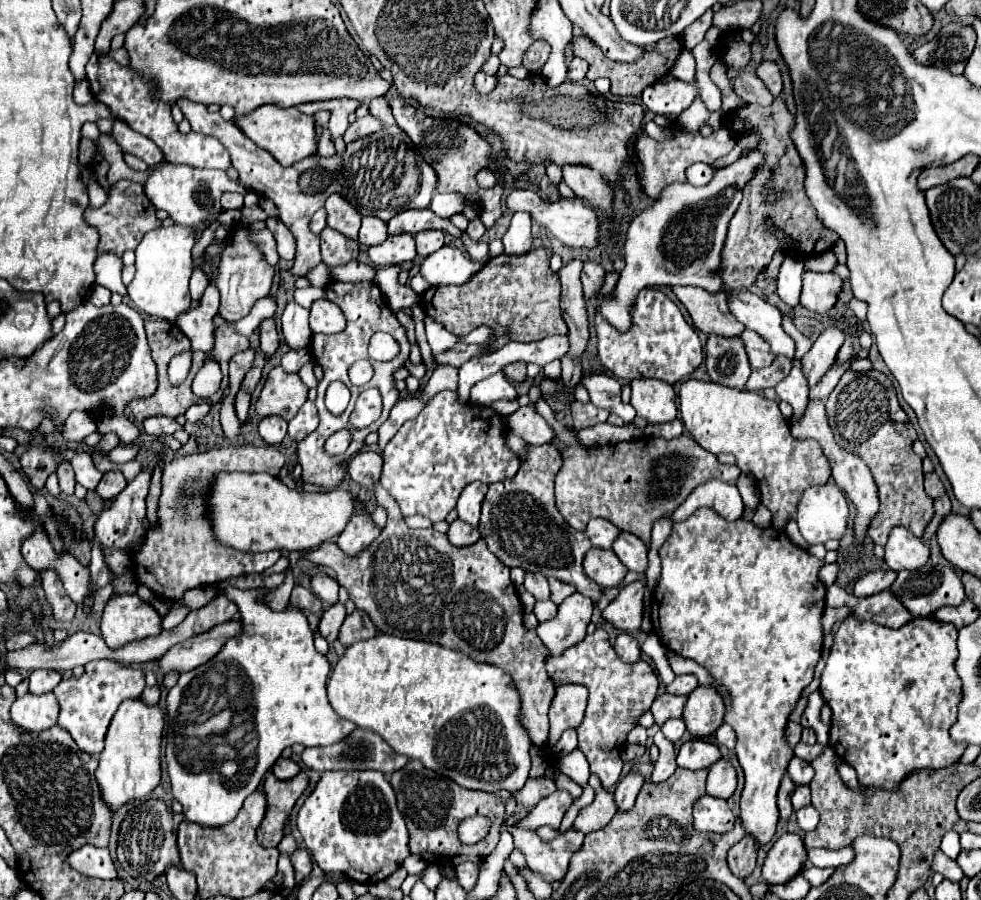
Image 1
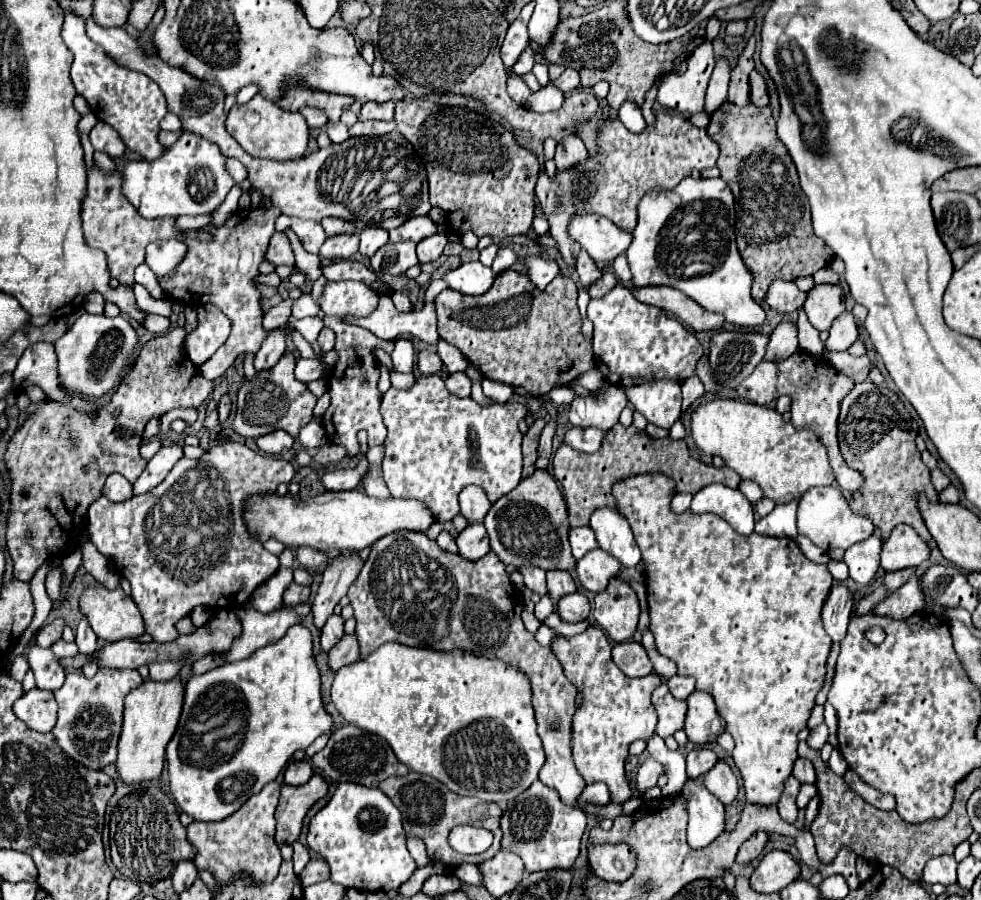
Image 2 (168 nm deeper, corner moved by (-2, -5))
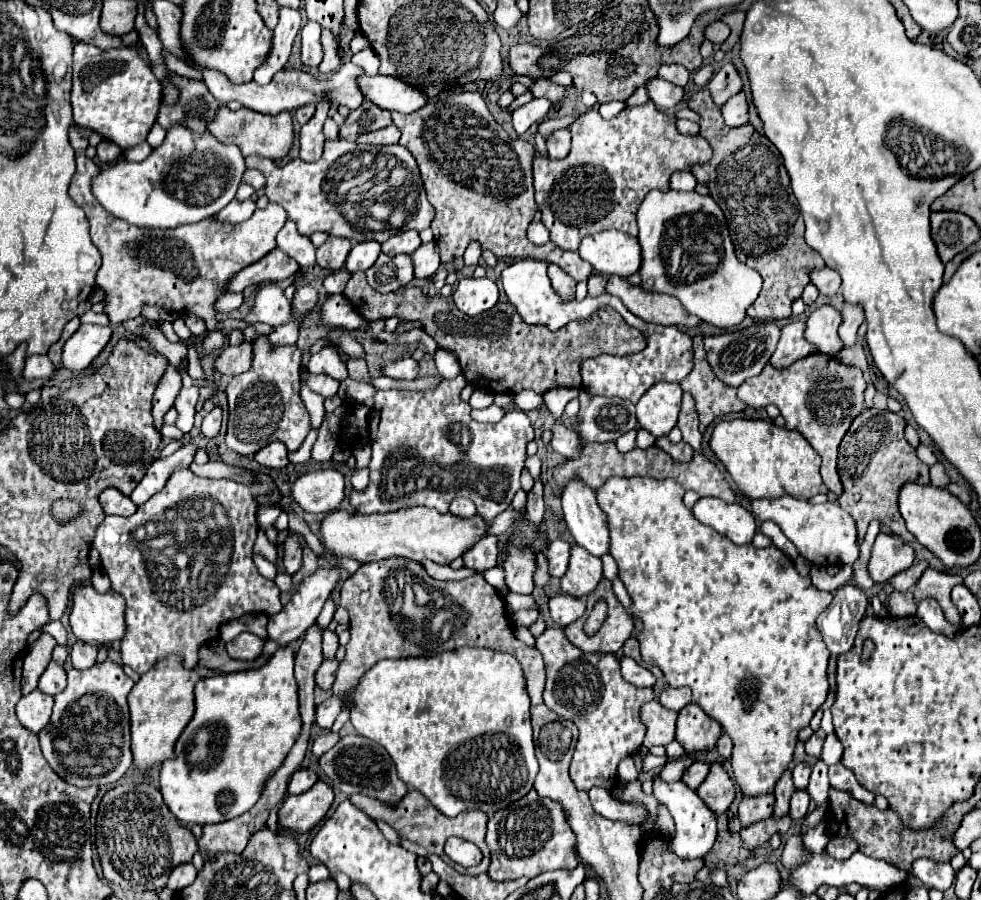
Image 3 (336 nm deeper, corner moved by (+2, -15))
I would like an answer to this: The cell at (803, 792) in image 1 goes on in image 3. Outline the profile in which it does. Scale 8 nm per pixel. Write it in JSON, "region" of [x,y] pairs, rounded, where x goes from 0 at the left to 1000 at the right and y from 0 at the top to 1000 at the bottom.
{"region":[[[811,878],[807,889],[805,889],[805,909],[807,911],[818,911],[824,902],[824,893],[826,893],[826,884],[822,878]]]}

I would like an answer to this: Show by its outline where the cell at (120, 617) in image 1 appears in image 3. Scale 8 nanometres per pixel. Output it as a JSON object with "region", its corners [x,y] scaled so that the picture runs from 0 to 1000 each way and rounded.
{"region":[[[92,649],[80,651],[75,656],[75,673],[71,680],[71,698],[75,707],[88,716],[98,713],[120,713],[128,704],[128,689],[126,689],[126,664],[112,656],[108,660],[98,658]]]}

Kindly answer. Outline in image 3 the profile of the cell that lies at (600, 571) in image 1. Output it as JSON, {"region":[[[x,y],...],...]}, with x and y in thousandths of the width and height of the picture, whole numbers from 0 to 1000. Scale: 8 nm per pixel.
{"region":[[[583,602],[583,618],[579,636],[573,640],[573,656],[587,664],[597,664],[608,656],[608,649],[614,644],[614,622],[595,613],[589,604]]]}

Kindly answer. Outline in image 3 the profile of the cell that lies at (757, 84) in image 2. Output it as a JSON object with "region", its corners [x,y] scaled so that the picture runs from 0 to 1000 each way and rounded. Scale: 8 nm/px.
{"region":[[[752,102],[736,118],[736,129],[742,140],[756,140],[762,136],[762,111],[758,102]]]}

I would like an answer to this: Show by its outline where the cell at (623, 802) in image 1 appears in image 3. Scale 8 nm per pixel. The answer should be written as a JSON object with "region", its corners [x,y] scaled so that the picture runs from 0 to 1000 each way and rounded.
{"region":[[[703,840],[691,842],[691,844],[683,844],[683,847],[669,860],[669,864],[671,864],[671,867],[677,867],[677,869],[691,869],[691,867],[695,864],[697,856],[705,849],[705,844],[707,844],[707,842],[703,842]]]}

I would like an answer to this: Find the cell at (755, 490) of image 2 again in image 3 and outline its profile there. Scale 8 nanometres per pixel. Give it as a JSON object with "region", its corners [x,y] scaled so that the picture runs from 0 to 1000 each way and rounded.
{"region":[[[797,551],[795,556],[765,556],[767,569],[773,578],[789,578],[803,600],[813,609],[813,613],[824,620],[830,629],[846,627],[871,627],[875,620],[875,589],[873,580],[864,569],[860,569],[852,558],[826,560],[822,556],[811,556],[807,551]]]}

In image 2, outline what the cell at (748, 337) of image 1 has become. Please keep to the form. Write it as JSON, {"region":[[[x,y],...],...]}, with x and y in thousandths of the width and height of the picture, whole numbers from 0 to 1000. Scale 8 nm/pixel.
{"region":[[[799,356],[795,358],[787,373],[785,373],[785,380],[783,380],[783,391],[779,396],[779,400],[787,400],[787,402],[795,402],[795,400],[801,400],[803,396],[807,396],[811,389],[813,389],[813,364]]]}

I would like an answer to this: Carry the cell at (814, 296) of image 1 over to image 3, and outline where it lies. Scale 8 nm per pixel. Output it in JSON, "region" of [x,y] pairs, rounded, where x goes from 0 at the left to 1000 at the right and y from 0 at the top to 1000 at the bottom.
{"region":[[[836,340],[834,344],[830,344],[826,349],[826,353],[822,356],[822,378],[832,382],[832,387],[840,393],[848,393],[852,396],[858,387],[856,387],[856,376],[854,376],[854,362],[856,362],[858,353],[856,347],[848,340]]]}

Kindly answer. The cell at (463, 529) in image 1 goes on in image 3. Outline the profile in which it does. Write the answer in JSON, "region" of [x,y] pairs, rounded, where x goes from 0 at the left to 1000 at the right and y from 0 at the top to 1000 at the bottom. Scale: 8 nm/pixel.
{"region":[[[506,596],[489,598],[489,604],[483,604],[471,618],[473,629],[479,633],[487,633],[487,636],[504,631],[506,620],[508,620],[508,598]]]}

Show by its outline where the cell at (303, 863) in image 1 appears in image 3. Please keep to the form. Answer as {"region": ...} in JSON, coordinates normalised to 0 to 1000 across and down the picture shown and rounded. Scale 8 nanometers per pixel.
{"region":[[[320,960],[320,962],[316,962],[316,967],[314,967],[314,978],[316,978],[316,982],[318,982],[318,980],[324,980],[324,978],[332,978],[332,976],[336,976],[336,969],[334,969],[334,964],[330,964],[330,960]]]}

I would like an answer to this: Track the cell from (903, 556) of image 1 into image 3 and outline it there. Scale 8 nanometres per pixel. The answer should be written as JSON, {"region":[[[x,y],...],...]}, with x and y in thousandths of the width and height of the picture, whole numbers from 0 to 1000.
{"region":[[[897,591],[889,607],[885,636],[891,647],[903,647],[909,640],[917,638],[919,633],[924,633],[926,629],[930,629],[932,622],[934,622],[934,616],[928,604]]]}

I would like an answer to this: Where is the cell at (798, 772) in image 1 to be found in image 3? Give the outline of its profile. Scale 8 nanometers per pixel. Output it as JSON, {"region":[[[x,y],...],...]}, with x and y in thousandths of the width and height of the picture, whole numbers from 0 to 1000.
{"region":[[[811,849],[809,856],[807,856],[807,867],[809,867],[809,873],[813,878],[822,878],[824,873],[824,867],[826,867],[826,858],[828,853],[824,849]]]}

